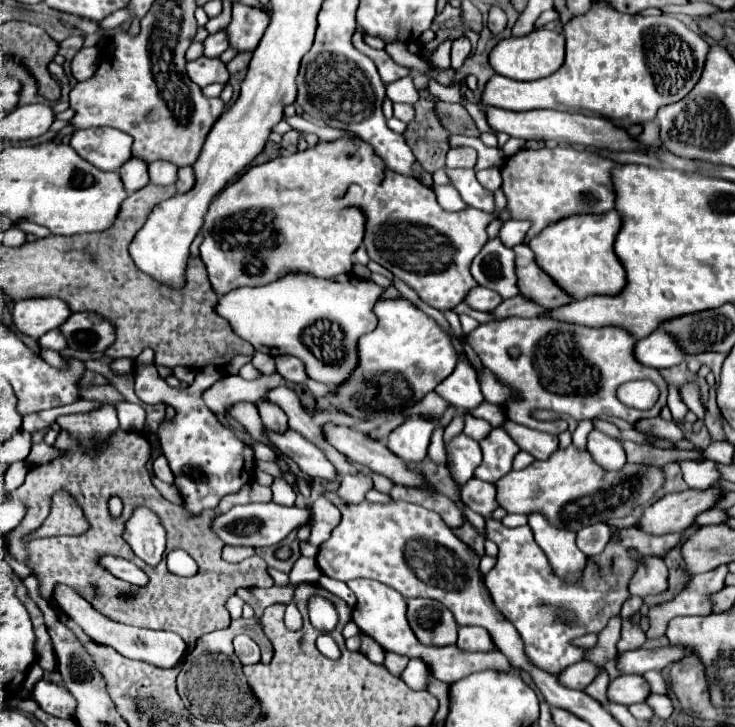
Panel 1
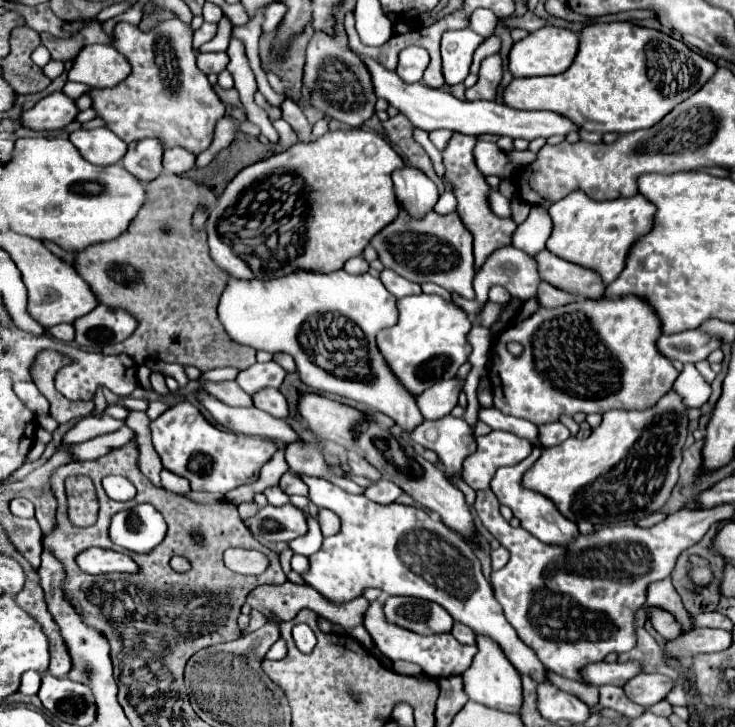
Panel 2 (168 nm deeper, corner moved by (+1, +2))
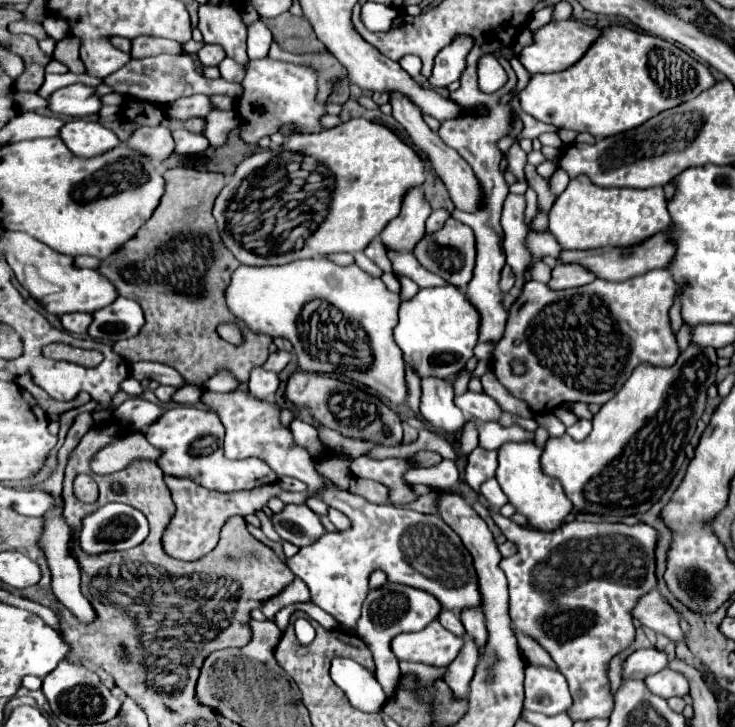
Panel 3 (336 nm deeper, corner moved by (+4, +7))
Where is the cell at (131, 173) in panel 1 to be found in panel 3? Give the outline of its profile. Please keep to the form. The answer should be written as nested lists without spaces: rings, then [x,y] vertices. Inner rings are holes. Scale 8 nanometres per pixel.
[[[142,126],[134,130],[134,134],[126,142],[134,152],[140,152],[140,156],[148,156],[148,160],[162,162],[166,160],[174,150],[174,140],[168,128],[164,126]]]

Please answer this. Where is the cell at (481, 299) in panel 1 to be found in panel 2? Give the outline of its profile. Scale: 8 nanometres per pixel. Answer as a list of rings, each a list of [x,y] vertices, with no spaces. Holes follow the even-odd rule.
[[[495,285],[489,289],[489,301],[495,301],[495,303],[509,303],[511,301],[511,295],[507,293],[507,289]]]

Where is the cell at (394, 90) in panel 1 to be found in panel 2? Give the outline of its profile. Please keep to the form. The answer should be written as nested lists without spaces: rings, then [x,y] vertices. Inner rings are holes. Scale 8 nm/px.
[[[407,47],[399,53],[397,73],[407,83],[421,81],[425,69],[429,65],[429,53],[421,47]]]

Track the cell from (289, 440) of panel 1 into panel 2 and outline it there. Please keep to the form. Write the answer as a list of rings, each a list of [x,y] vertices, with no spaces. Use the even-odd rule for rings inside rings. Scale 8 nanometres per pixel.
[[[197,391],[195,397],[221,425],[229,427],[235,433],[259,435],[273,441],[277,439],[283,445],[289,445],[299,439],[297,433],[283,419],[271,417],[269,413],[263,413],[255,407],[231,407],[205,391]]]

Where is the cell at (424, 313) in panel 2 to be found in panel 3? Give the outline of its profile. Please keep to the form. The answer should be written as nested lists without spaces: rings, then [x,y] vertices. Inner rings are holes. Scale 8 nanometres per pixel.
[[[456,286],[422,288],[412,300],[400,304],[400,322],[394,328],[394,342],[404,354],[404,362],[414,368],[420,378],[448,378],[462,370],[472,358],[478,342],[480,316],[468,302],[466,294]]]

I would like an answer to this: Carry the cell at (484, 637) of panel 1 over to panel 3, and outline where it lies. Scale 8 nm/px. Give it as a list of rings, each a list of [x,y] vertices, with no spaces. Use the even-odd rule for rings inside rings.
[[[442,610],[440,616],[438,616],[438,622],[440,622],[446,630],[450,630],[452,634],[456,634],[456,636],[464,636],[464,634],[466,634],[466,630],[464,630],[464,626],[462,626],[462,622],[460,622],[460,616],[454,614],[454,612],[450,612],[450,610]]]

